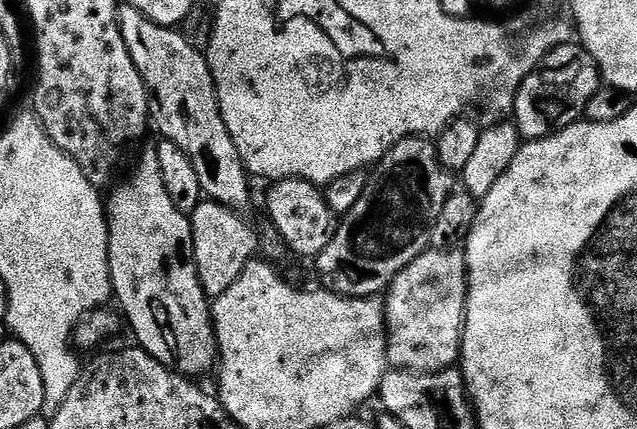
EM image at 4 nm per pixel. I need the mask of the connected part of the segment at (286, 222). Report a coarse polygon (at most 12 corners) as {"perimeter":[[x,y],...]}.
{"perimeter":[[277,178],[268,219],[289,251],[315,260],[337,215],[315,182]]}

